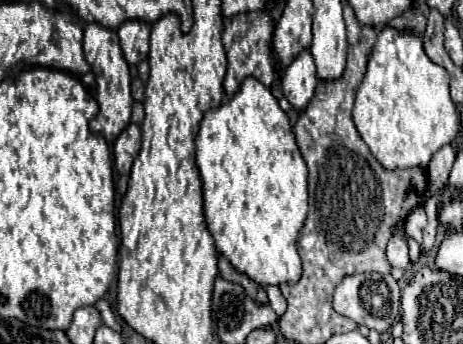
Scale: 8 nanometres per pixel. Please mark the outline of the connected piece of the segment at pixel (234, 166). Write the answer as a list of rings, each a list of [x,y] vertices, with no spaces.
[[[255,77],[241,81],[239,91],[217,109],[209,109],[195,139],[197,167],[203,179],[203,199],[207,227],[223,253],[237,271],[247,273],[259,285],[281,285],[301,279],[301,257],[297,237],[307,219],[307,165],[295,143],[287,113],[279,107],[273,93]]]

